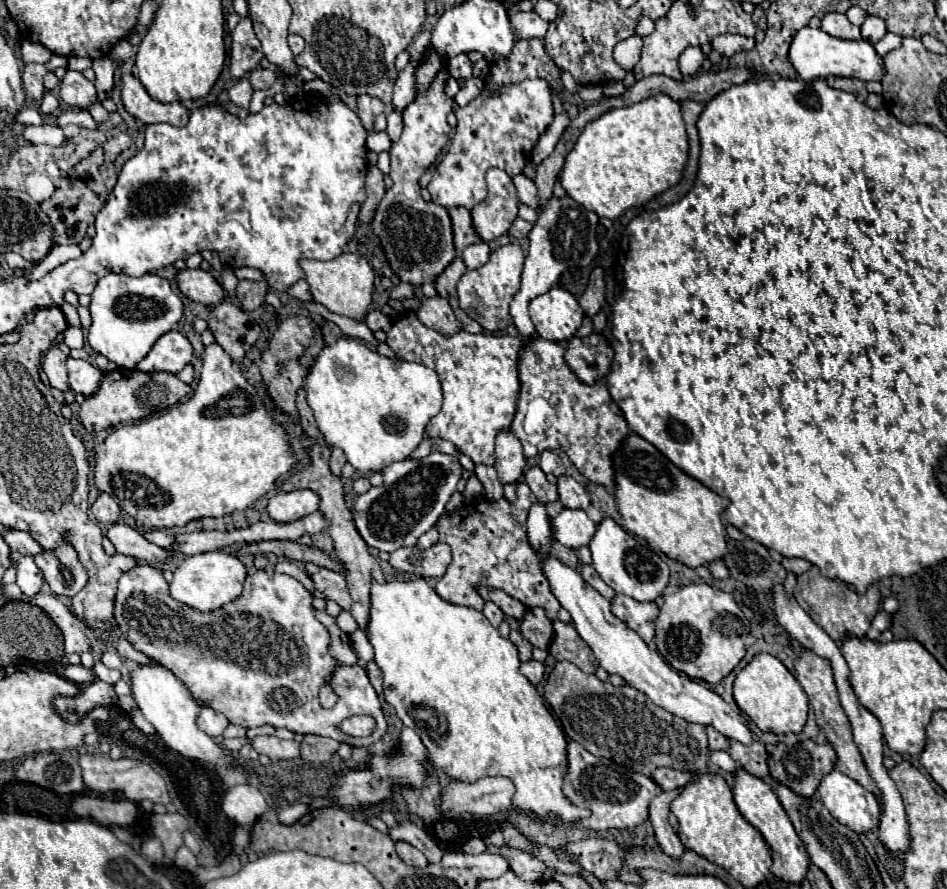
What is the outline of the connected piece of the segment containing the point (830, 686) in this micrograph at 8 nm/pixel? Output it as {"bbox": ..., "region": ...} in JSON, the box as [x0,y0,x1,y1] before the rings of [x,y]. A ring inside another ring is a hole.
{"bbox":[794,649,880,799],"region":[[[806,649],[806,651],[802,653],[802,657],[798,659],[798,663],[796,663],[794,675],[796,675],[796,679],[800,681],[800,685],[802,685],[802,689],[806,691],[806,695],[808,695],[808,701],[810,701],[810,705],[812,705],[812,709],[814,709],[814,715],[816,715],[816,721],[818,721],[820,729],[824,731],[826,739],[834,745],[834,749],[836,749],[836,753],[838,753],[836,769],[838,769],[838,771],[844,771],[848,777],[852,777],[854,781],[858,781],[864,789],[872,791],[872,793],[880,799],[880,789],[876,787],[876,783],[874,783],[870,771],[864,767],[864,759],[862,759],[860,749],[856,747],[854,737],[852,737],[852,727],[850,727],[850,723],[848,723],[846,713],[844,713],[842,707],[840,707],[838,693],[836,693],[836,685],[834,685],[834,677],[832,677],[832,669],[830,669],[828,661],[822,659],[822,657],[818,657],[818,655],[814,655],[812,651]]]}

